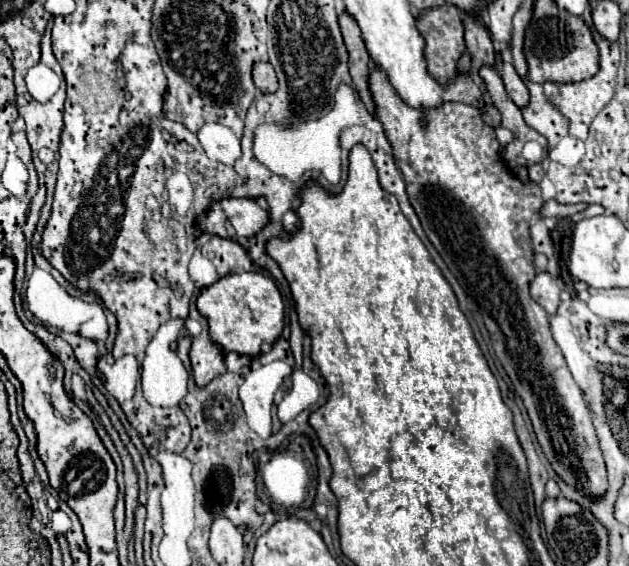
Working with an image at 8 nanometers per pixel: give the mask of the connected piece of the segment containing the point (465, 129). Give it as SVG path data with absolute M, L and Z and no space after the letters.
M379 68L371 70L369 88L377 104L377 118L383 124L387 140L393 146L397 168L405 178L409 200L425 228L425 234L445 260L447 268L455 274L467 296L477 302L483 322L489 330L493 350L499 362L503 364L515 392L521 396L527 408L537 442L541 444L545 458L565 484L589 496L593 502L601 500L607 494L609 484L603 452L599 448L591 414L585 406L579 386L575 384L565 364L561 348L551 336L547 312L529 294L529 284L535 278L529 220L539 212L543 204L539 186L535 182L523 184L505 168L499 156L499 142L495 140L495 130L481 120L479 108L457 102L449 102L441 108L425 112L409 108L397 96L397 92L393 92L393 86L389 84L385 72L381 72Z

